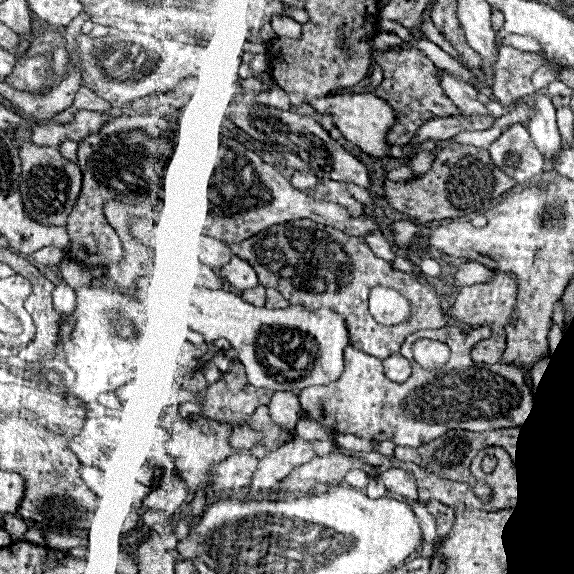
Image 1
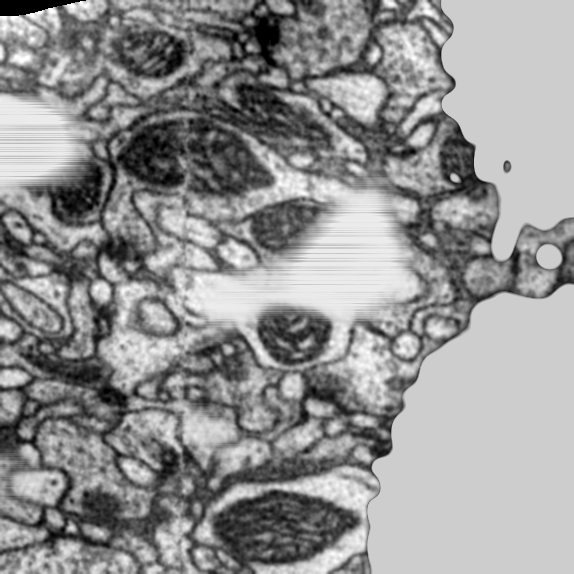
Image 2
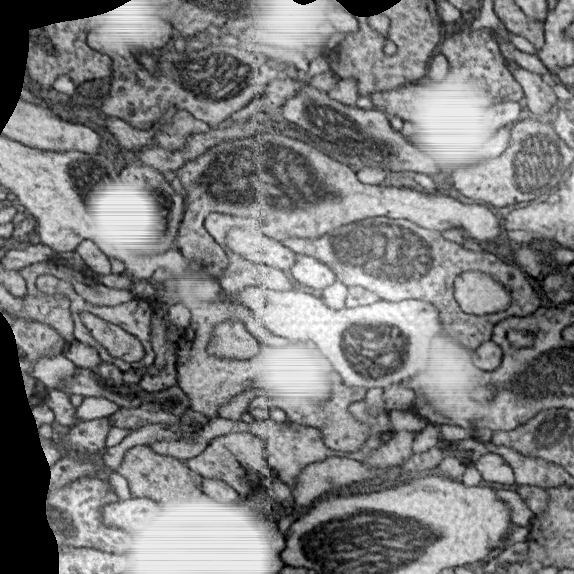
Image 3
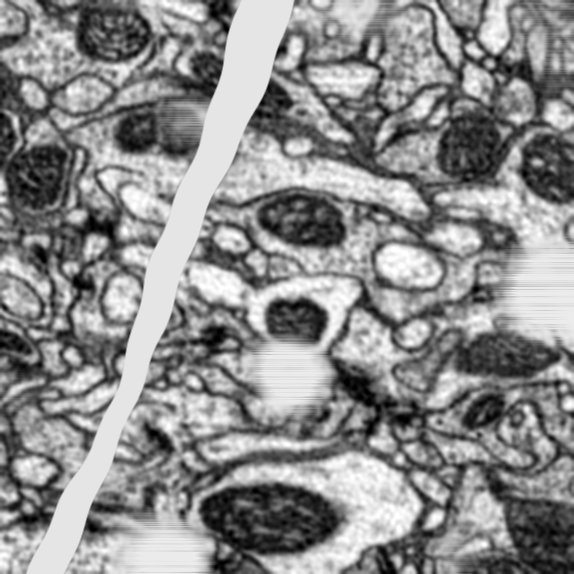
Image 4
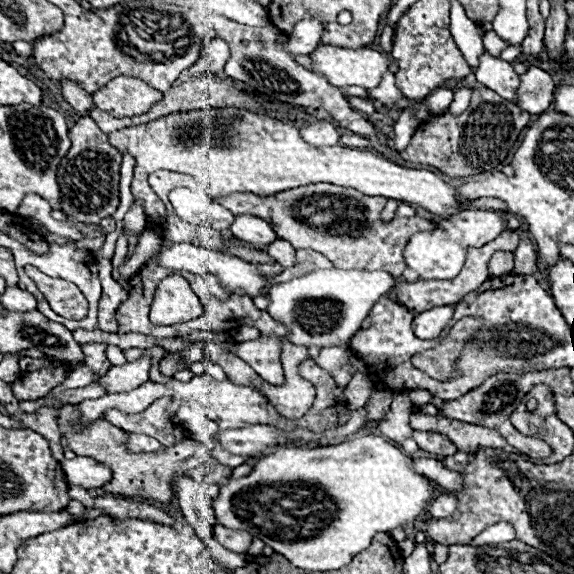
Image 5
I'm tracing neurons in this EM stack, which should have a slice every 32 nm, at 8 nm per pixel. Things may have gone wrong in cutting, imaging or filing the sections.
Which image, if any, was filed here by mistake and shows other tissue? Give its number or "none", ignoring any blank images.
none

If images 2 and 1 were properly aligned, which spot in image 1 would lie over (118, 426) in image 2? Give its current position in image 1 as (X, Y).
(78, 432)

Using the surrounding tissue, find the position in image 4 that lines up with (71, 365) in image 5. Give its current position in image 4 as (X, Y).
(29, 365)

